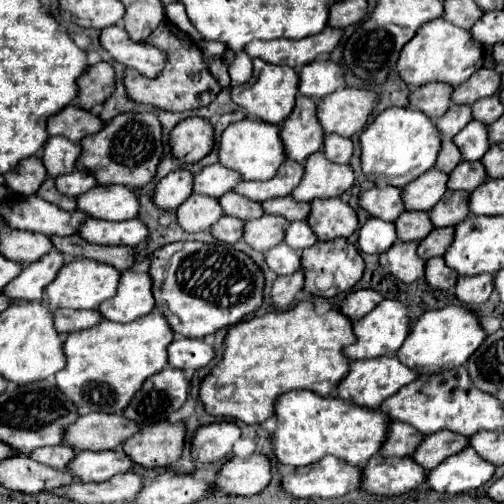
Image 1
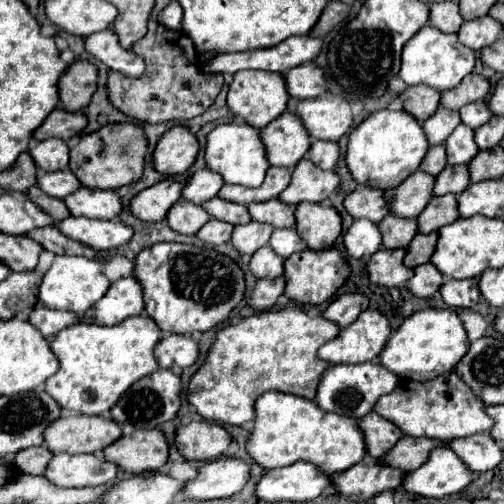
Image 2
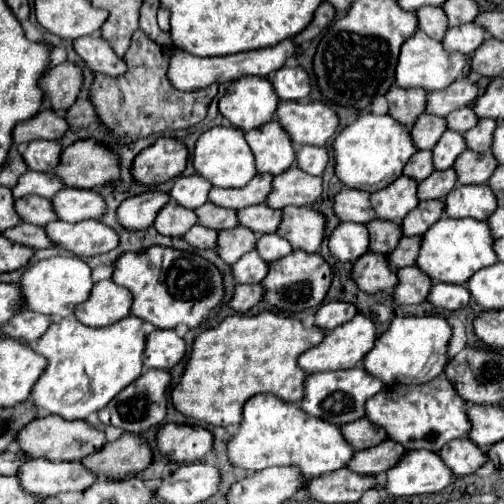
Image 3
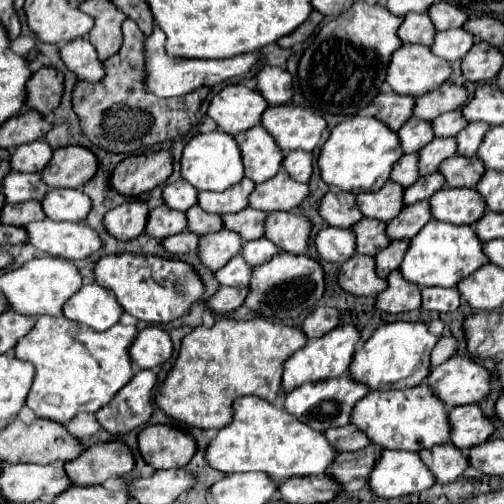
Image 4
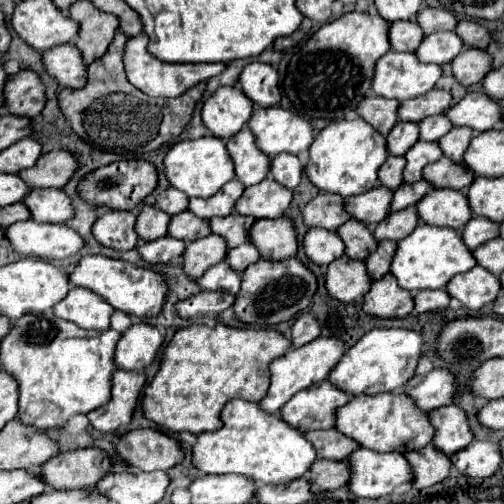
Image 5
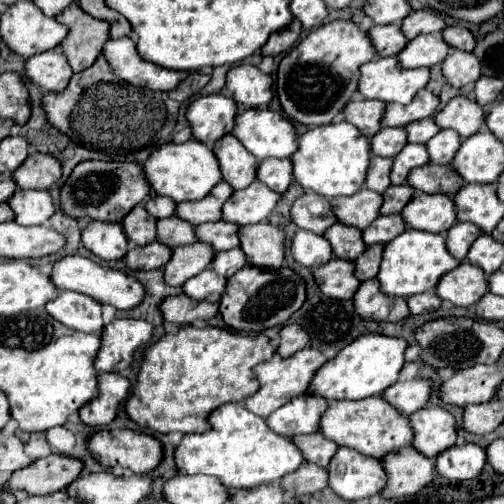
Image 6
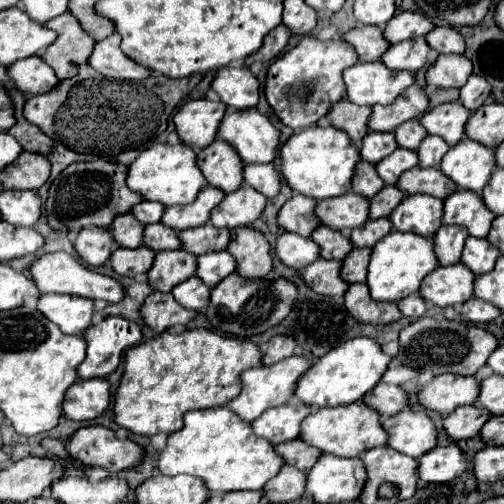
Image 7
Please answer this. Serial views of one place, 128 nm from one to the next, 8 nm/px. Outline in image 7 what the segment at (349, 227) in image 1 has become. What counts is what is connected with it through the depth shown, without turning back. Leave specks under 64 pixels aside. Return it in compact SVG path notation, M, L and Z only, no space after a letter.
M250 226L232 230L228 252L236 258L236 272L244 278L264 278L272 270L270 244L262 232Z

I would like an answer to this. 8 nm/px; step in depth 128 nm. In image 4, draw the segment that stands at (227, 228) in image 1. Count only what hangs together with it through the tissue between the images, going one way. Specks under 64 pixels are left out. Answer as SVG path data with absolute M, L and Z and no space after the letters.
M184 230L180 234L174 234L174 236L166 238L166 240L162 240L162 244L170 254L182 256L182 254L188 254L188 252L196 252L198 250L198 240L200 240L198 234Z

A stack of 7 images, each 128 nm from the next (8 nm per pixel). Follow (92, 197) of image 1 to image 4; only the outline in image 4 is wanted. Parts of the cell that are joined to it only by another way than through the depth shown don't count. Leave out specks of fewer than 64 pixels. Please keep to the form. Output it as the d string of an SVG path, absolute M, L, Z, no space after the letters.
M50 188L42 200L42 208L54 222L82 222L92 210L92 202L82 190Z

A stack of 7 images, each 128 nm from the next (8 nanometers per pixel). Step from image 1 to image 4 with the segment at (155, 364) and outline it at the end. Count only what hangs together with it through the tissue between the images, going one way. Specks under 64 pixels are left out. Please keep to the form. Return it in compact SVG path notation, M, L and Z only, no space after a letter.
M40 316L28 336L24 336L14 348L16 358L28 360L36 366L34 384L28 392L26 404L38 416L60 424L70 422L80 412L98 412L136 374L136 366L128 352L136 334L136 324L124 326L118 322L104 332L96 332L64 316Z

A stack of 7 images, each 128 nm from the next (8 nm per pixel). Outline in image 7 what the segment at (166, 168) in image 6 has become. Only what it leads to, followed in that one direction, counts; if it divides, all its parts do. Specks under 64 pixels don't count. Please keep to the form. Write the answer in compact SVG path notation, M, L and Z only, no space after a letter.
M152 144L130 164L126 182L134 192L140 192L142 198L162 202L164 206L194 202L198 192L208 184L198 168L196 152L188 144Z

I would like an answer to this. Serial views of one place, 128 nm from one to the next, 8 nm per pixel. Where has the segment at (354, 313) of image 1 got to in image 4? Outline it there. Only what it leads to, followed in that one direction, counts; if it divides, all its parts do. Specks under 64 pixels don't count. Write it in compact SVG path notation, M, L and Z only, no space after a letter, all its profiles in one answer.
M320 306L312 314L308 314L308 318L304 320L302 330L308 338L320 338L326 332L330 332L332 328L336 328L338 324L340 324L340 310Z

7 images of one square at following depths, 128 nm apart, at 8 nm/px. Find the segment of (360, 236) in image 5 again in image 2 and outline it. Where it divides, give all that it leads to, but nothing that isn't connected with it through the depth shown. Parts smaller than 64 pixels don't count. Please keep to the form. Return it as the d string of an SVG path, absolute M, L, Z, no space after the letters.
M388 214L380 222L380 232L382 232L382 248L406 248L418 234L418 220Z

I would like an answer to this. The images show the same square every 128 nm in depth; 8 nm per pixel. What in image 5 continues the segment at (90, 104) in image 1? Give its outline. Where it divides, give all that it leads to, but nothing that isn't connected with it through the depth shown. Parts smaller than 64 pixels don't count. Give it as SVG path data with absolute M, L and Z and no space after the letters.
M20 70L6 82L6 108L12 114L36 118L46 104L46 88L32 70Z

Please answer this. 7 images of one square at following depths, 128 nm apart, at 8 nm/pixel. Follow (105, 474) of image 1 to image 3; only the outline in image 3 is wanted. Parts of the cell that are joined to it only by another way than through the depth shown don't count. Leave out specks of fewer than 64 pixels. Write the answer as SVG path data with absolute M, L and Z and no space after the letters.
M44 458L28 460L18 474L22 486L38 496L56 496L60 492L84 492L98 476L82 462L50 462Z

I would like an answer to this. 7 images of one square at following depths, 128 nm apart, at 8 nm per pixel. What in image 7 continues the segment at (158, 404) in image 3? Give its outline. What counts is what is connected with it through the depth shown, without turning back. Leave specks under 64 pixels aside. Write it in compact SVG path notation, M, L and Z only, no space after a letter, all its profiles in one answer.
M106 378L78 380L66 394L64 414L70 420L86 422L104 414L110 404L110 382Z

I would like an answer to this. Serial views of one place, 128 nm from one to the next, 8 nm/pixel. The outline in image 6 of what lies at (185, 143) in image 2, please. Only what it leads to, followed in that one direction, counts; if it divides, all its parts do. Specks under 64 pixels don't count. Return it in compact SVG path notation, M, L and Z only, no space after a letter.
M80 162L66 184L62 186L62 210L72 218L120 222L136 204L144 202L150 194L148 180L144 180L142 164L138 162Z

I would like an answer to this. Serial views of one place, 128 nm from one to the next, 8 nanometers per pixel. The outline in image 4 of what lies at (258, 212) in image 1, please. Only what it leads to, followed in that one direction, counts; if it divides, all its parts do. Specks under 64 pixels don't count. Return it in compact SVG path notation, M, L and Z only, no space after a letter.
M192 206L186 212L186 216L188 216L188 230L196 232L200 236L210 234L210 232L218 232L218 230L224 228L224 222L222 222L220 214L204 212L200 206Z

